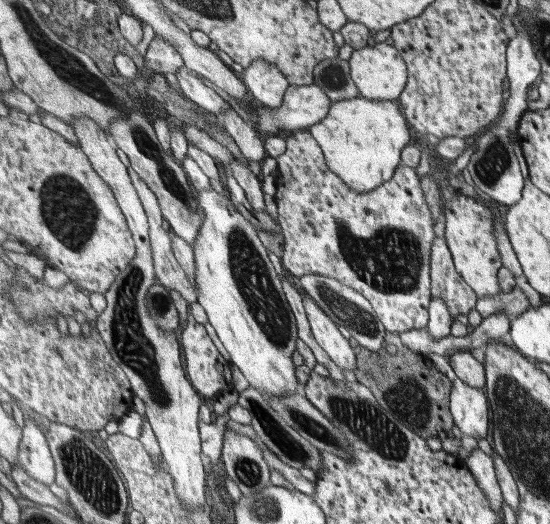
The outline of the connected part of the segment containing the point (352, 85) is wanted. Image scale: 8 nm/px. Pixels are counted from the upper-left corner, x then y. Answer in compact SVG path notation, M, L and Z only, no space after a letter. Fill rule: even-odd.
M334 58L322 61L315 70L315 83L321 85L334 102L354 99L360 93L349 60Z

